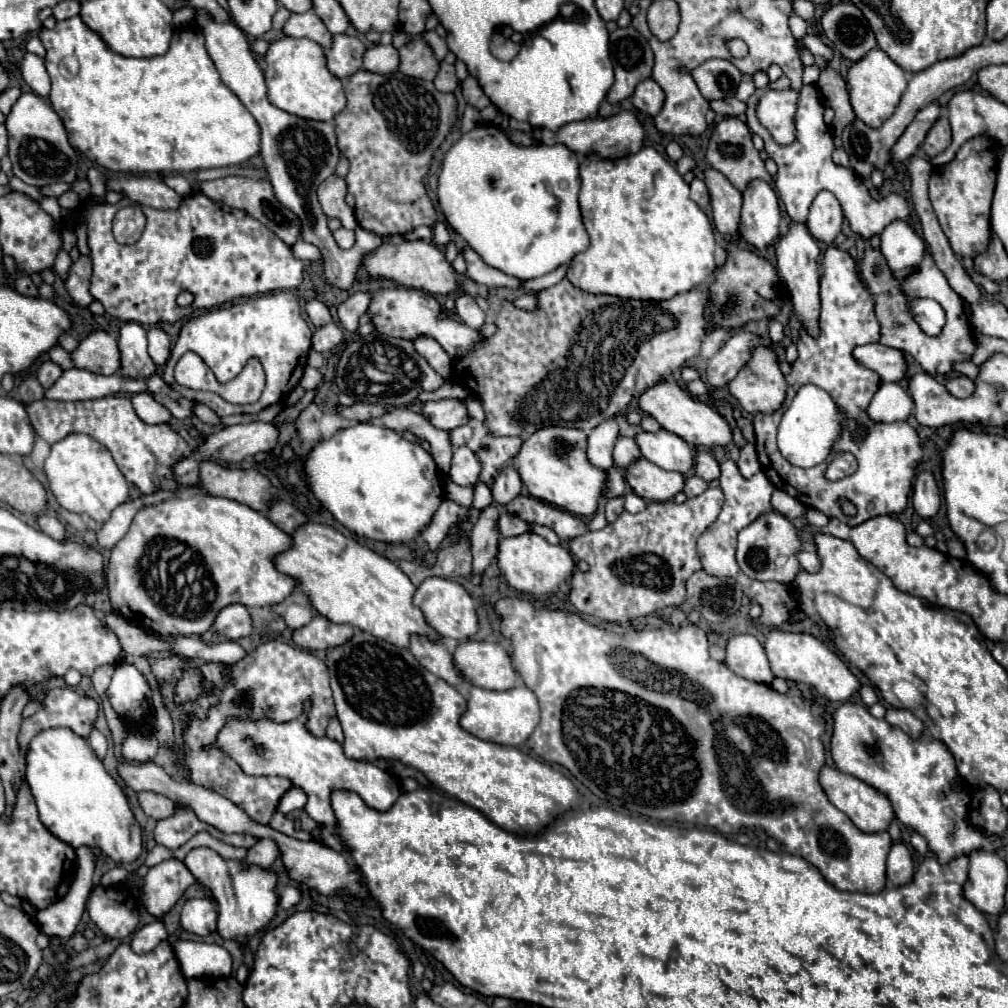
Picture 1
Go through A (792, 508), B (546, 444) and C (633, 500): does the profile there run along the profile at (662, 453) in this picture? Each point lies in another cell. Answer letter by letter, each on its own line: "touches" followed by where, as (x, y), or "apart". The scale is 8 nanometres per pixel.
A: apart
B: apart
C: apart

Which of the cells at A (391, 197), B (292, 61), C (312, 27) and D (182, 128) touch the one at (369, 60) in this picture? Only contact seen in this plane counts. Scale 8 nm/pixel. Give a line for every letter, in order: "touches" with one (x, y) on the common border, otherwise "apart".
A: touches (378, 72)
B: apart
C: apart
D: apart

